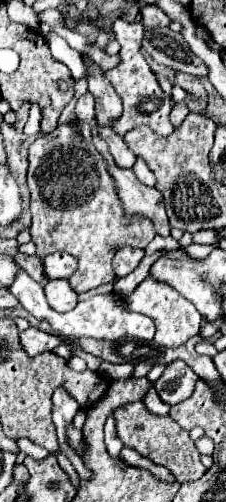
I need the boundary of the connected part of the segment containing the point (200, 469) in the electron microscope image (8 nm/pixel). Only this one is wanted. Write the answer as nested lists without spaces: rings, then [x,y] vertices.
[[[135,401],[117,409],[113,417],[115,417],[115,427],[117,427],[117,437],[125,443],[125,447],[131,447],[139,455],[151,459],[153,463],[167,467],[179,483],[195,481],[207,471],[199,459],[199,451],[195,443],[189,437],[189,431],[179,429],[179,425],[175,425],[175,421],[171,421],[169,415],[167,417],[153,415],[151,411],[147,411],[143,401]]]

